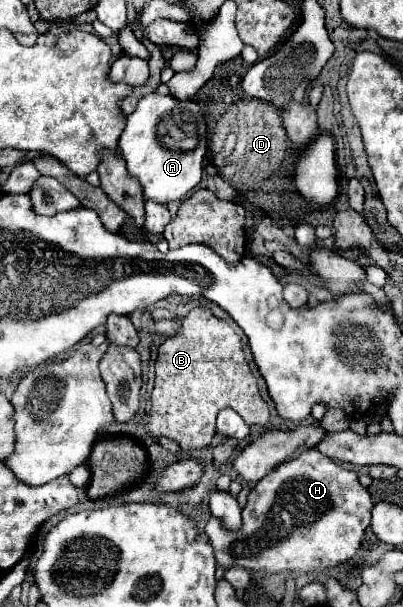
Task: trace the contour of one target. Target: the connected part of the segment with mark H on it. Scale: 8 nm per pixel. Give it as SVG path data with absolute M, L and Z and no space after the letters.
M305 450L301 456L297 456L295 460L289 460L289 462L283 462L281 466L273 468L273 472L269 472L269 476L265 476L247 496L247 504L243 508L243 528L239 532L229 532L225 528L221 528L219 524L215 528L209 528L209 522L205 526L205 534L215 550L215 558L217 558L217 564L219 566L225 566L225 568L231 568L231 566L241 566L241 568L247 568L247 570L267 570L267 572L281 572L281 570L291 570L291 572L323 572L327 568L333 568L333 566L341 566L345 562L349 562L359 546L361 546L361 538L363 538L363 532L365 528L369 526L371 522L371 510L373 510L373 502L371 502L371 494L367 492L367 488L363 488L359 484L359 478L355 472L343 468L341 464L329 460L327 456L323 456L319 450Z

